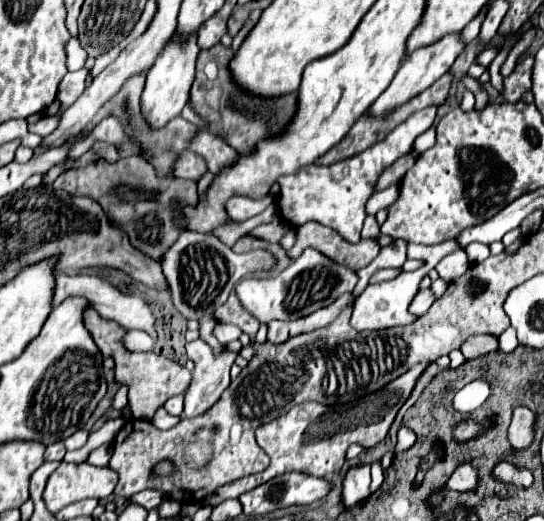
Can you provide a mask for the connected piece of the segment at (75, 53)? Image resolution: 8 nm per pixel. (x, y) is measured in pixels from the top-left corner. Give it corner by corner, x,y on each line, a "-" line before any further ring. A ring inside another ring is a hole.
71,39
71,41
67,43
67,67
69,67
69,71
79,71
79,69
83,69
85,59
87,59
87,53
85,53
83,47
79,45
79,41
77,41
77,39

